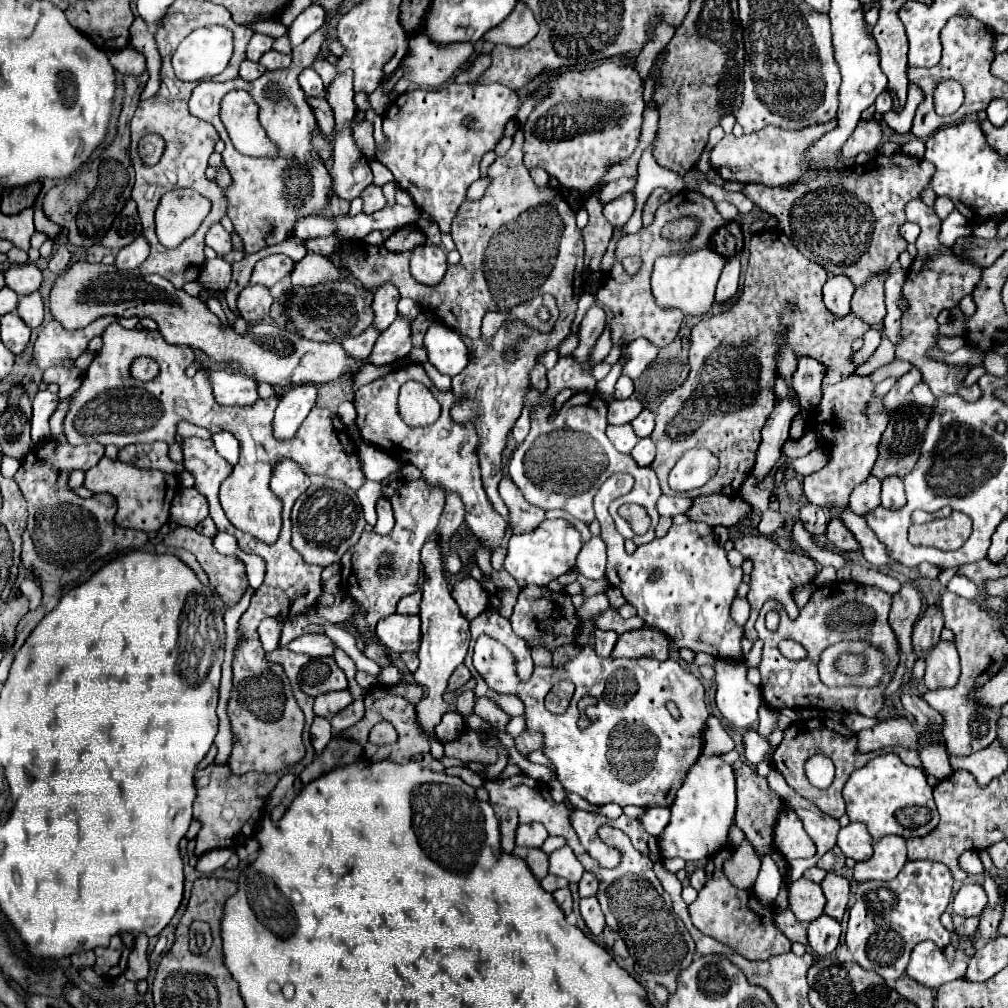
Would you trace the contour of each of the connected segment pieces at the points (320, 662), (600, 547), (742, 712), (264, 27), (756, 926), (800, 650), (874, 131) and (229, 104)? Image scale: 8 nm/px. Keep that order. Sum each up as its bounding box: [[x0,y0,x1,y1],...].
[[298,657,348,697],[576,537,606,579],[716,659,764,727],[248,20,288,39],[688,845,790,961],[779,639,807,660],[844,121,882,157],[220,91,276,157]]

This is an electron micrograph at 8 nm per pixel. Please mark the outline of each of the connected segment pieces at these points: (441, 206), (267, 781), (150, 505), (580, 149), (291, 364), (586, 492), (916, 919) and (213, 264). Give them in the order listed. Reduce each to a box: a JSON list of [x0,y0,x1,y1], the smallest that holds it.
[[376,83,520,235],[194,765,284,857],[83,457,178,531],[524,59,646,193],[50,261,366,387],[508,393,660,545],[846,861,954,983],[200,257,232,291]]

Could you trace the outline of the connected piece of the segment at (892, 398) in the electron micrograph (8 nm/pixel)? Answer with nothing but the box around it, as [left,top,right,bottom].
[884,369,920,411]

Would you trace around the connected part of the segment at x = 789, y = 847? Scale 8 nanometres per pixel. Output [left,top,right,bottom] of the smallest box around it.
[774,809,816,859]

